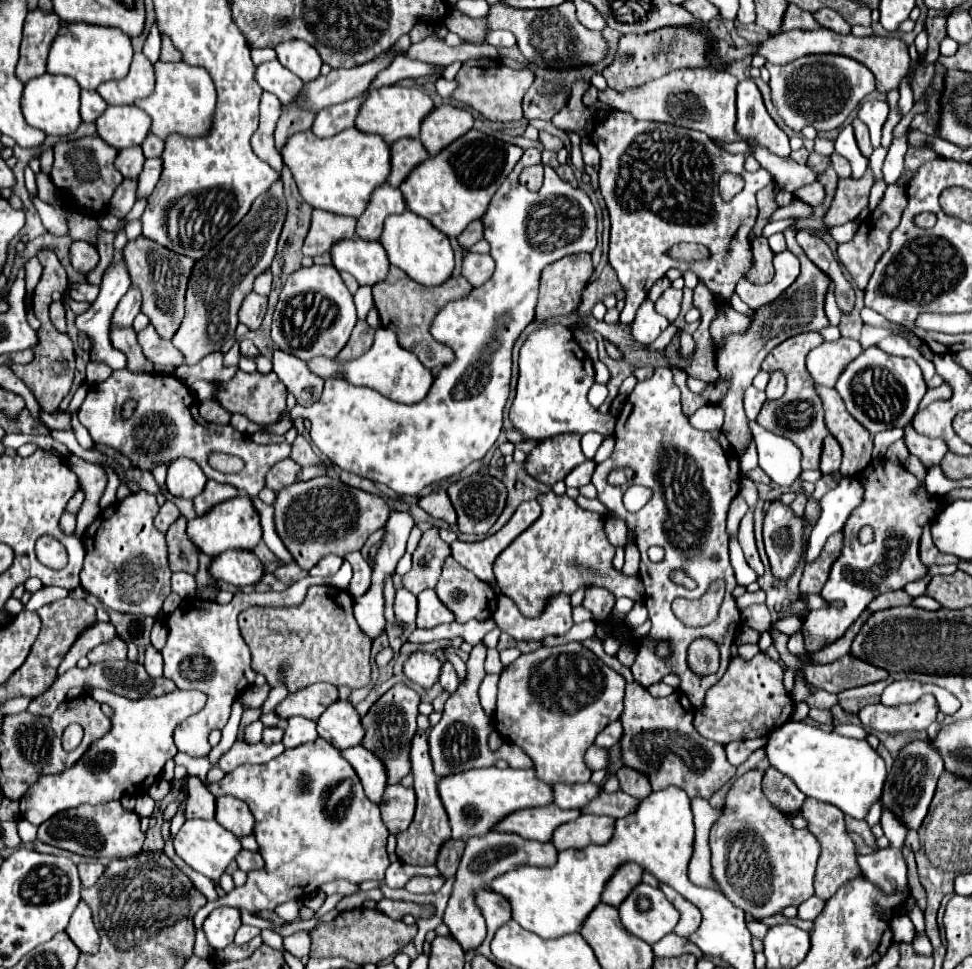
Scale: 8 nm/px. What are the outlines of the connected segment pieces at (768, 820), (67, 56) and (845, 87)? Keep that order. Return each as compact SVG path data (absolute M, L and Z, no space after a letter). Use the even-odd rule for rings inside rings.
M751 769L737 777L733 785L739 785L739 795L727 795L723 815L713 823L709 835L711 877L733 905L757 919L777 915L789 905L797 907L815 893L813 877L821 853L809 829L795 829L785 813L767 801L761 789L763 775L763 769ZM735 799L739 799L739 815L729 809Z
M75 21L63 25L57 33L57 39L53 39L47 57L47 73L69 75L79 83L81 89L97 89L105 81L123 79L129 73L131 57L131 39L125 33L121 33L121 29L97 27Z
M807 55L787 65L767 63L765 67L775 81L775 99L771 101L777 107L779 117L795 133L801 133L801 129L807 125L815 127L817 131L837 129L859 105L859 101L875 89L873 73L859 61L853 61L843 55Z

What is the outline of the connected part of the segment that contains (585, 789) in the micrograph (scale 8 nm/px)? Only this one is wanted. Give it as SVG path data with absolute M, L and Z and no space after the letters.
M553 783L553 803L561 809L581 809L599 793L601 789L593 783Z

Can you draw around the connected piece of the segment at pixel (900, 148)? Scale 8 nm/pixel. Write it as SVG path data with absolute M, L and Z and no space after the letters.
M911 127L905 129L903 137L895 137L889 145L889 151L887 151L887 157L885 157L885 163L883 163L883 177L887 183L895 183L895 179L899 179L903 175L903 157L905 157L905 151L907 151L907 137L909 137L909 131Z

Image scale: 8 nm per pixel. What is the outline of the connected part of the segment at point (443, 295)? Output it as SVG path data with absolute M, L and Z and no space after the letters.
M391 265L385 281L373 285L373 301L375 301L375 307L379 309L383 327L393 329L399 335L401 347L415 353L427 369L433 369L433 367L441 367L441 365L447 365L449 361L453 361L453 351L447 345L443 345L431 337L429 325L431 325L433 317L437 315L437 311L447 301L465 297L465 295L469 295L469 291L471 291L471 285L463 277L449 277L449 281L445 281L445 285L425 287L425 285L417 285L413 279L409 279L405 273L401 273L401 269Z

